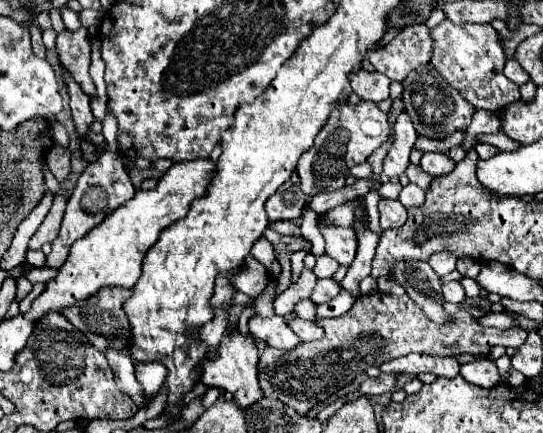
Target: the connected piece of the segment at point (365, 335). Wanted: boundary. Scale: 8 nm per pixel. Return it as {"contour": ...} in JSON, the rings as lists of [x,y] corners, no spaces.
{"contour":[[[377,291],[369,293],[369,295],[361,295],[345,315],[321,319],[321,321],[317,321],[317,325],[321,325],[325,329],[323,339],[311,341],[311,343],[301,343],[293,351],[287,351],[287,353],[267,347],[261,351],[261,357],[259,357],[259,385],[265,393],[265,397],[283,401],[285,405],[293,407],[299,415],[307,415],[307,411],[313,405],[323,403],[329,395],[337,393],[343,385],[351,383],[359,375],[359,371],[367,371],[367,367],[371,367],[371,365],[379,367],[385,361],[393,361],[393,359],[409,355],[409,353],[425,353],[425,355],[469,353],[473,357],[479,357],[479,355],[489,355],[491,347],[495,347],[495,345],[517,349],[525,343],[527,338],[527,332],[521,328],[513,327],[513,329],[501,330],[483,327],[475,319],[471,319],[467,313],[457,313],[453,325],[435,325],[435,323],[427,321],[423,311],[411,301],[411,297],[407,297],[407,295],[397,297],[397,295],[377,293]]]}

